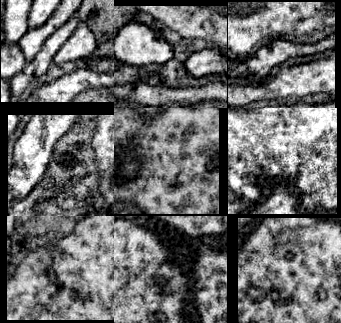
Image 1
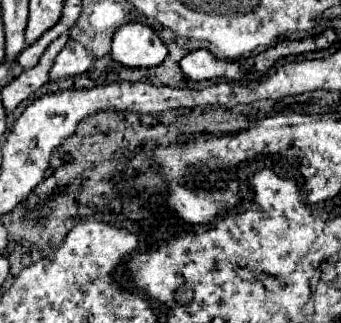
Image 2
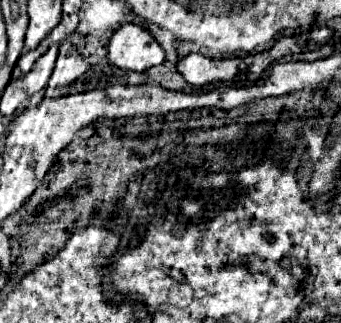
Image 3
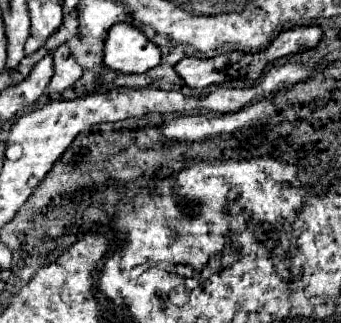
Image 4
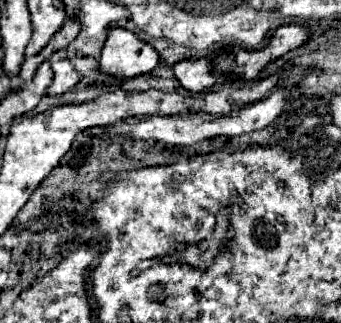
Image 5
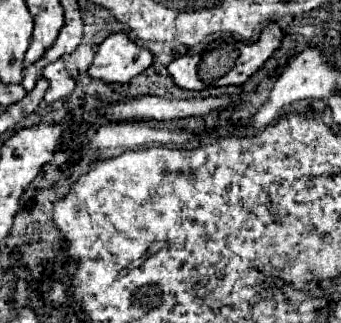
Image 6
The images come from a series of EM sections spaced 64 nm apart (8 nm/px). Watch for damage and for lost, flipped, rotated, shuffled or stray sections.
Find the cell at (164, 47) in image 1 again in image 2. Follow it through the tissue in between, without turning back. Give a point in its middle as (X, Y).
(135, 45)

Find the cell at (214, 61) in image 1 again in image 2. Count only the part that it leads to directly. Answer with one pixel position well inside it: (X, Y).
(202, 65)

